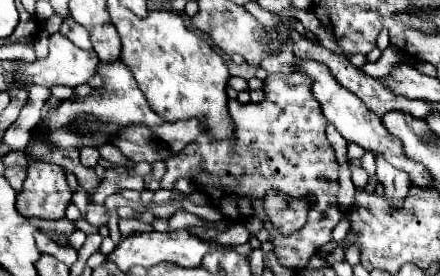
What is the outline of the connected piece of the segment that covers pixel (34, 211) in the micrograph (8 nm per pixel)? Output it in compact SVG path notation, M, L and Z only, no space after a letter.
M31 162L23 190L17 196L17 210L25 216L61 220L69 202L71 188L67 186L65 170L49 162Z

